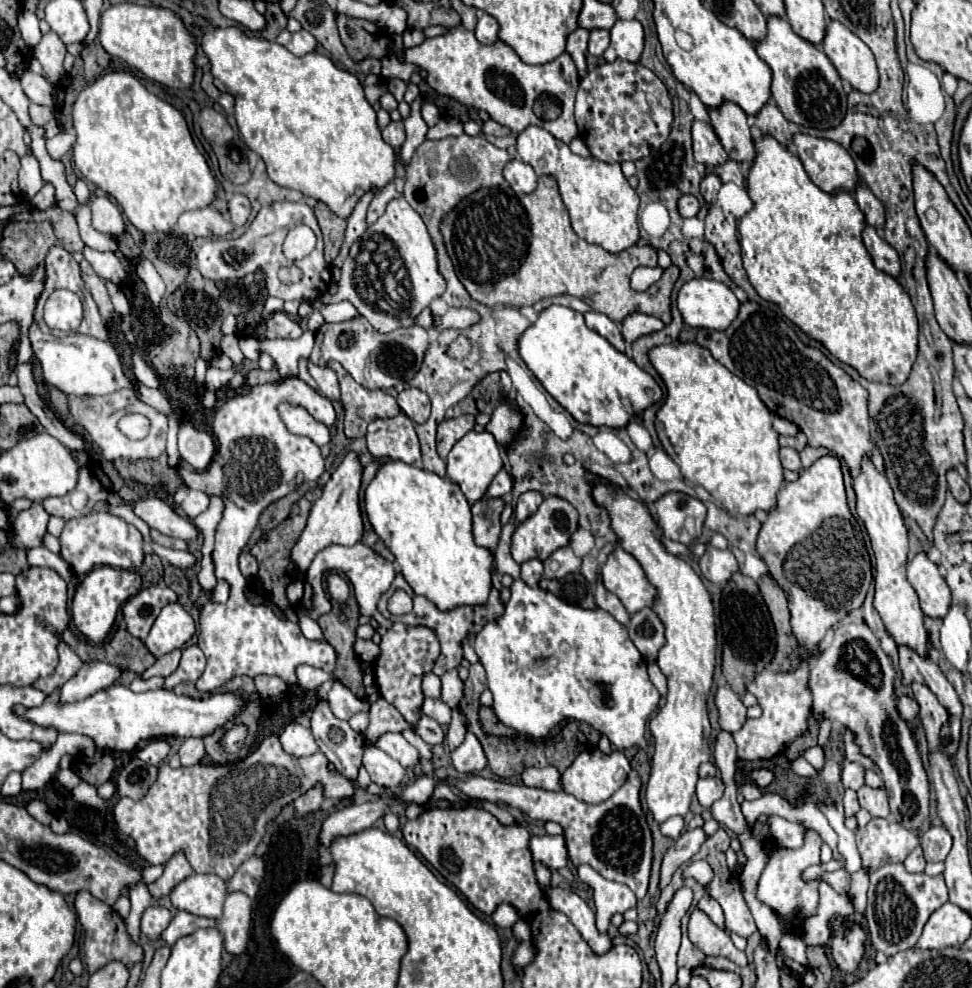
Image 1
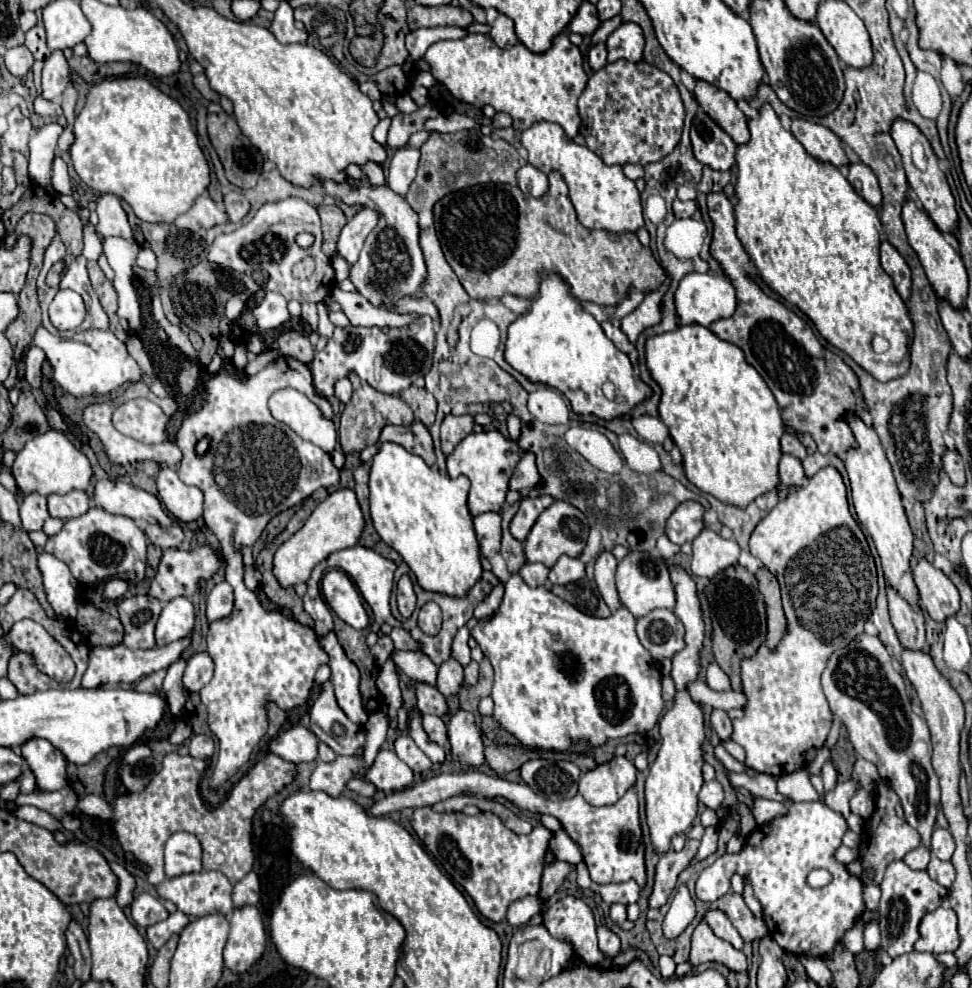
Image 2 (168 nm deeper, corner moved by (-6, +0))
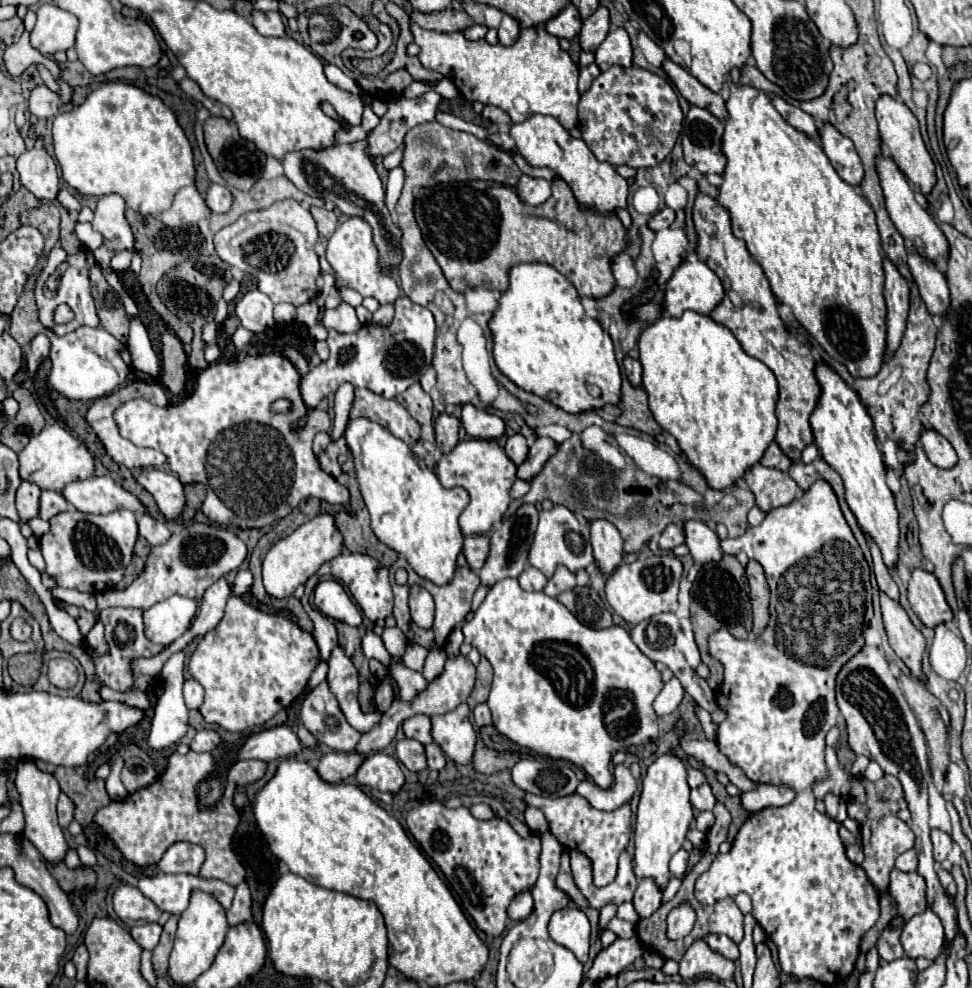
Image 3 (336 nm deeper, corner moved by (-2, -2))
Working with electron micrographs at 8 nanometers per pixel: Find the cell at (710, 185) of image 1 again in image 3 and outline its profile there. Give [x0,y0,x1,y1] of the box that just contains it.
[694,194,820,462]

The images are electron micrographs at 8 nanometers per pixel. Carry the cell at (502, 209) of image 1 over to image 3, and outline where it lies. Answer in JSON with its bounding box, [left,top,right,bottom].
[414,178,628,298]

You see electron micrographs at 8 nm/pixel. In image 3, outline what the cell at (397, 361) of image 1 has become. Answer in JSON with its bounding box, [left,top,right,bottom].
[300,296,436,410]

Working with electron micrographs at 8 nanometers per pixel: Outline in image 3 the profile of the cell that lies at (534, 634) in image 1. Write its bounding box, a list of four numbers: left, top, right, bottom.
[462,578,664,788]

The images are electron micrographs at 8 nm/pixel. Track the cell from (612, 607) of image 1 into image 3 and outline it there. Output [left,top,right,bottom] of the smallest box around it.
[590,520,622,576]

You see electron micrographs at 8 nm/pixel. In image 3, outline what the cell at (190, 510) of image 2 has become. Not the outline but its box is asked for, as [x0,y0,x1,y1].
[136,468,186,520]

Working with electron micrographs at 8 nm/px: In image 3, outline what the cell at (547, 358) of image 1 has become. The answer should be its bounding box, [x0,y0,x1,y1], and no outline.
[490,264,622,414]

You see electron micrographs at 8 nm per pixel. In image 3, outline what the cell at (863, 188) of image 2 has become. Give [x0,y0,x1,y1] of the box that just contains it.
[820,124,864,186]

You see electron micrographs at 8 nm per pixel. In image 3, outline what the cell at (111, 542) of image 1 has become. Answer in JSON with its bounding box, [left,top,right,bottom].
[40,510,138,594]

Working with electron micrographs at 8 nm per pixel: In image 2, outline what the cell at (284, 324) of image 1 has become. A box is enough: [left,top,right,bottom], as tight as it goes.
[276,330,314,364]

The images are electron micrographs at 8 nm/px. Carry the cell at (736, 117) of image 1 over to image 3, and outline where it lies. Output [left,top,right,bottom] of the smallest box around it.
[664,60,728,120]

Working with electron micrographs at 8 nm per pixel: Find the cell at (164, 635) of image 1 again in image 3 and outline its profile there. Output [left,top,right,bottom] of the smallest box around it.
[144,596,196,644]

